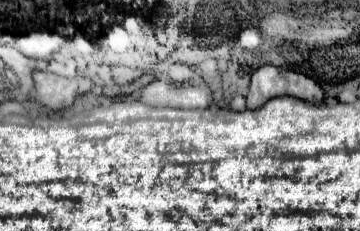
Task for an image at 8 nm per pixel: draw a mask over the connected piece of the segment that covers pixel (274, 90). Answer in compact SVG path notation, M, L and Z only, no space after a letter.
M260 66L252 74L250 92L246 96L246 106L250 110L260 108L274 96L296 96L310 104L322 102L322 88L308 76L292 70L282 70L276 66Z

